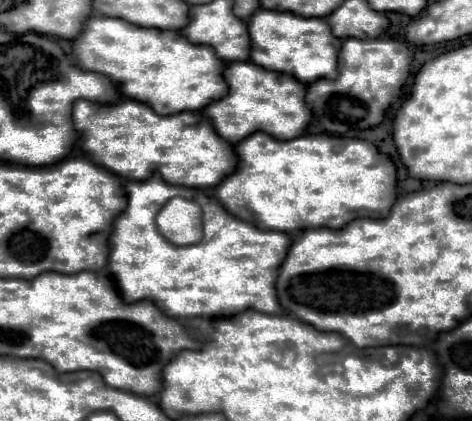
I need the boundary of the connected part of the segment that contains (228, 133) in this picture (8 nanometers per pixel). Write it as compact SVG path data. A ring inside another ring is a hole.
M240 61L232 63L226 73L228 81L228 95L220 101L214 101L204 109L204 113L212 119L214 129L230 143L240 143L244 137L252 135L254 131L268 133L270 137L288 141L294 137L300 137L308 131L308 125L312 121L312 111L308 109L304 101L304 89L306 85L296 81L296 77L276 71L266 71L252 61Z

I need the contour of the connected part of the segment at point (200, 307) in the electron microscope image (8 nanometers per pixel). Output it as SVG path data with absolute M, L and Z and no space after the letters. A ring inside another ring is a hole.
M162 177L130 181L124 189L128 195L128 207L114 221L108 271L126 301L134 303L148 299L164 313L178 319L232 317L244 309L284 315L276 297L276 277L292 245L288 233L262 231L228 213L210 193L168 185ZM176 195L194 199L202 207L204 237L200 243L178 247L158 233L154 219L162 205Z

